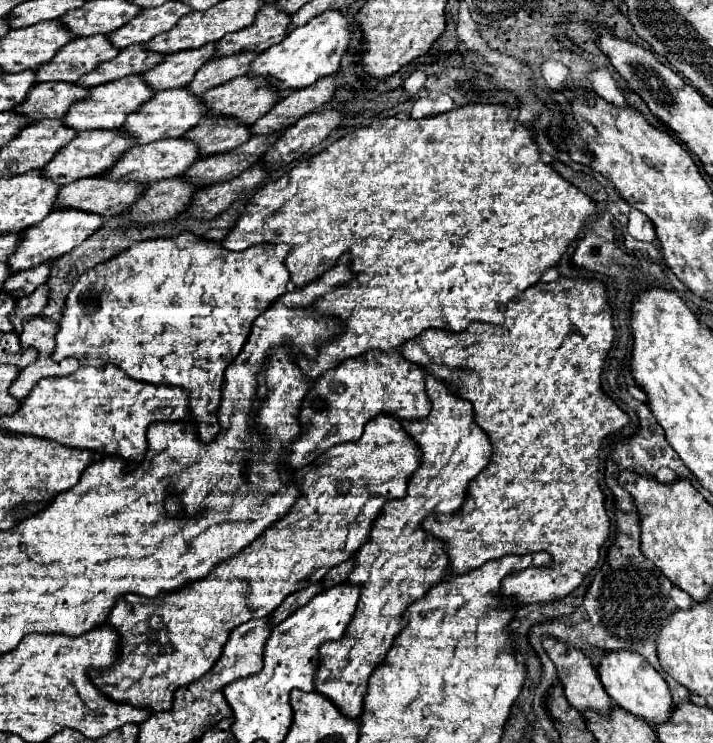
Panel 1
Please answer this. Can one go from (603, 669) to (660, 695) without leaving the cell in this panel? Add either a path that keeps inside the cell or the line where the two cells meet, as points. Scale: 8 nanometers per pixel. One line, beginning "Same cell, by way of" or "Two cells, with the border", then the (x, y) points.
Same cell, by way of (622, 692), (645, 696)

